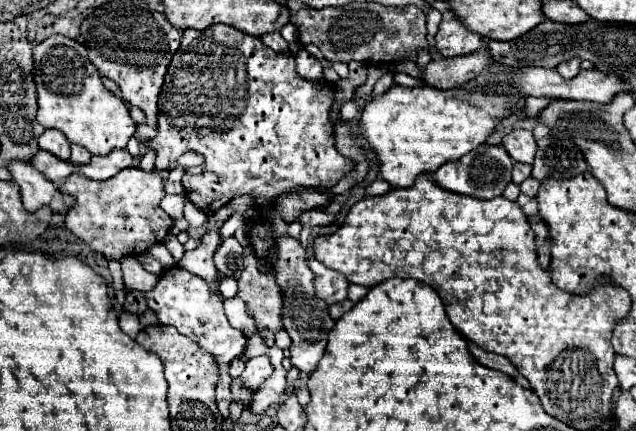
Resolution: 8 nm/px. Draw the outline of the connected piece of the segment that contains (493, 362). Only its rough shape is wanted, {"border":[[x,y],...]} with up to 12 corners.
{"border":[[468,344],[472,356],[480,364],[516,376],[518,368],[508,358],[478,350]]}

